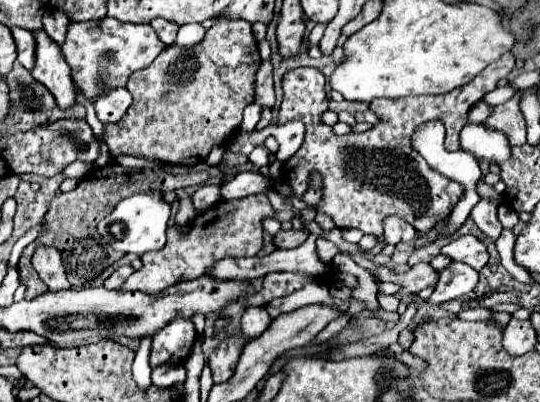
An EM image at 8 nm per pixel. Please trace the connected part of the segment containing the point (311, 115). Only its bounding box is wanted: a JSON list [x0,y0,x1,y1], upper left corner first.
[277,52,515,256]

